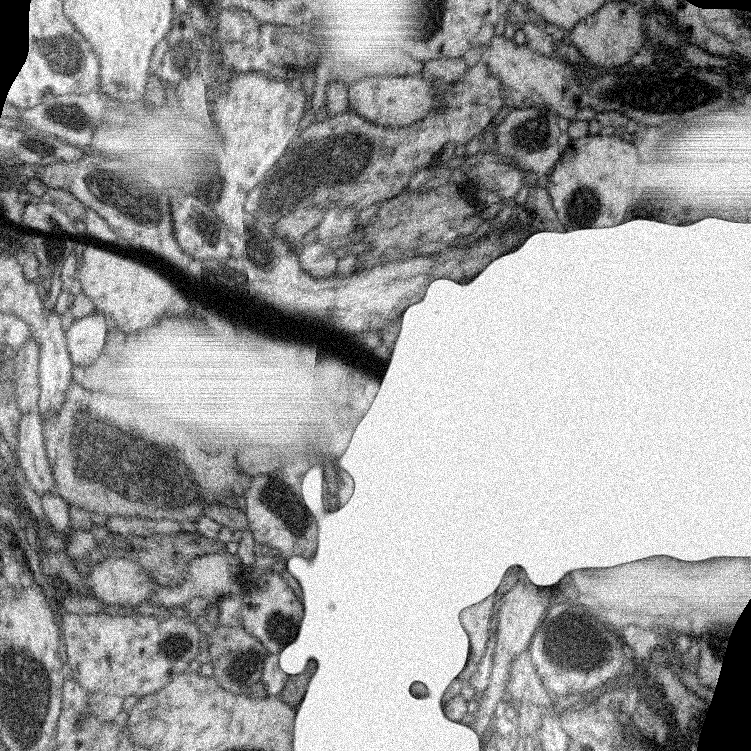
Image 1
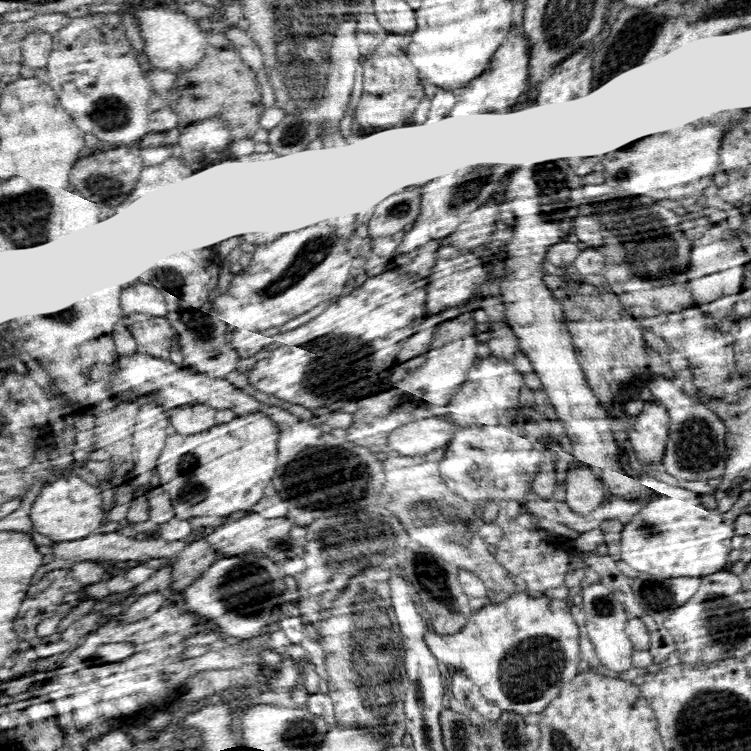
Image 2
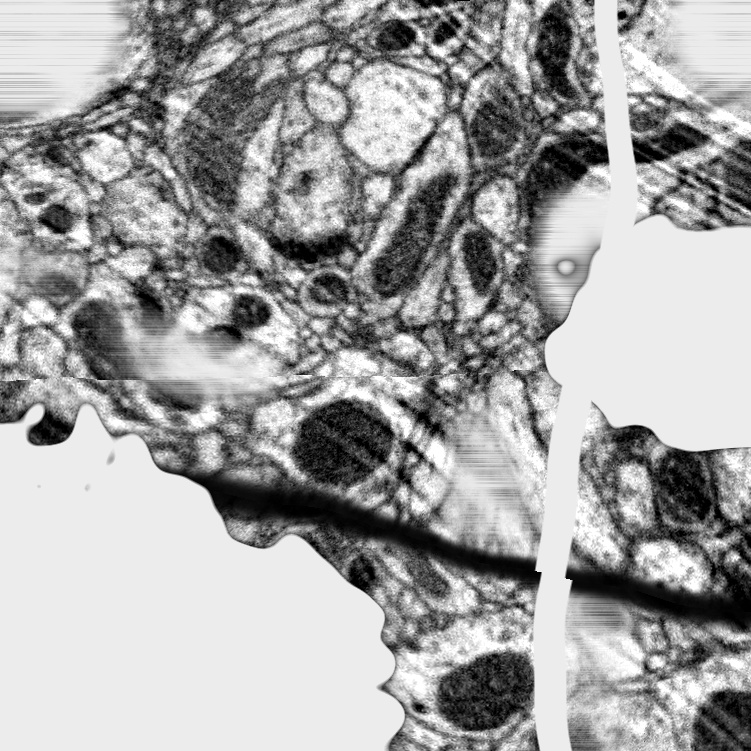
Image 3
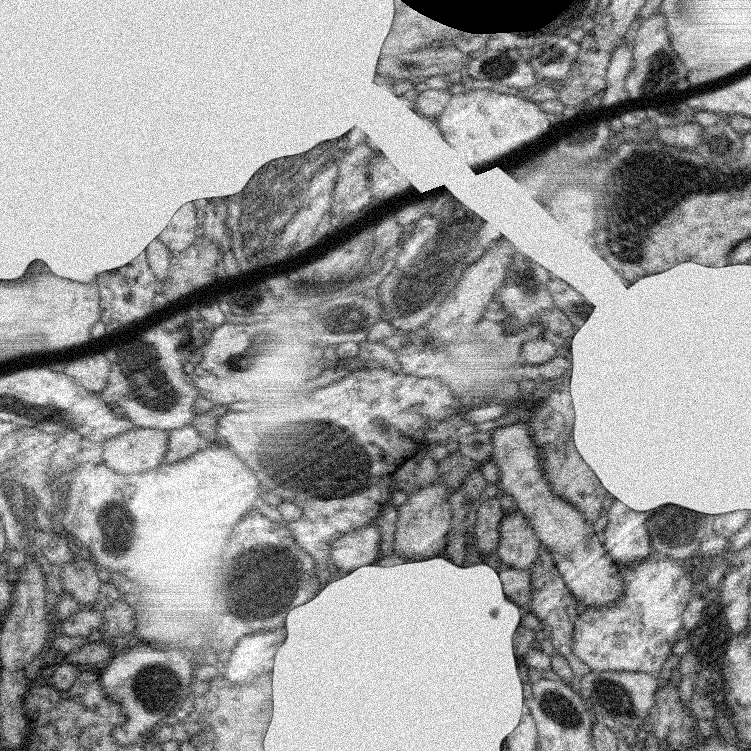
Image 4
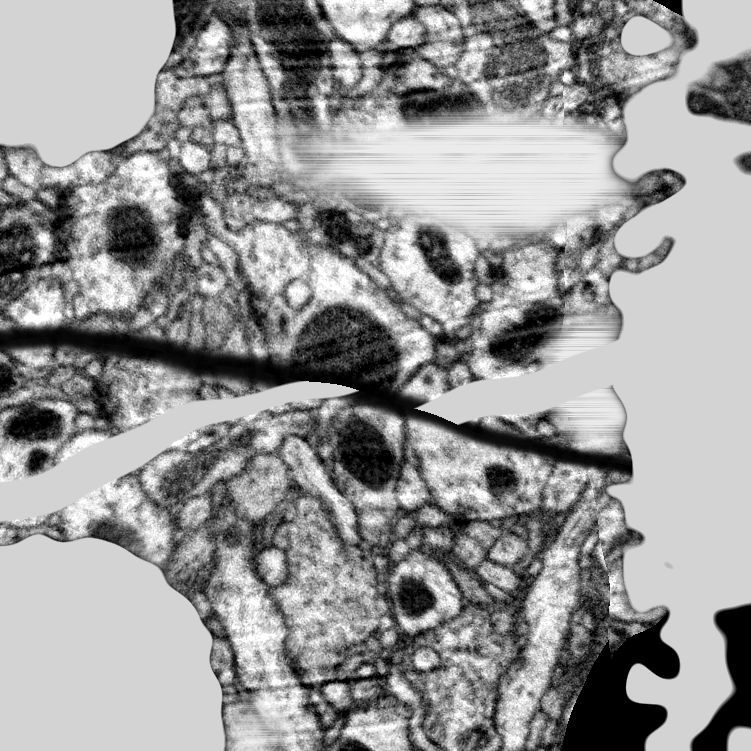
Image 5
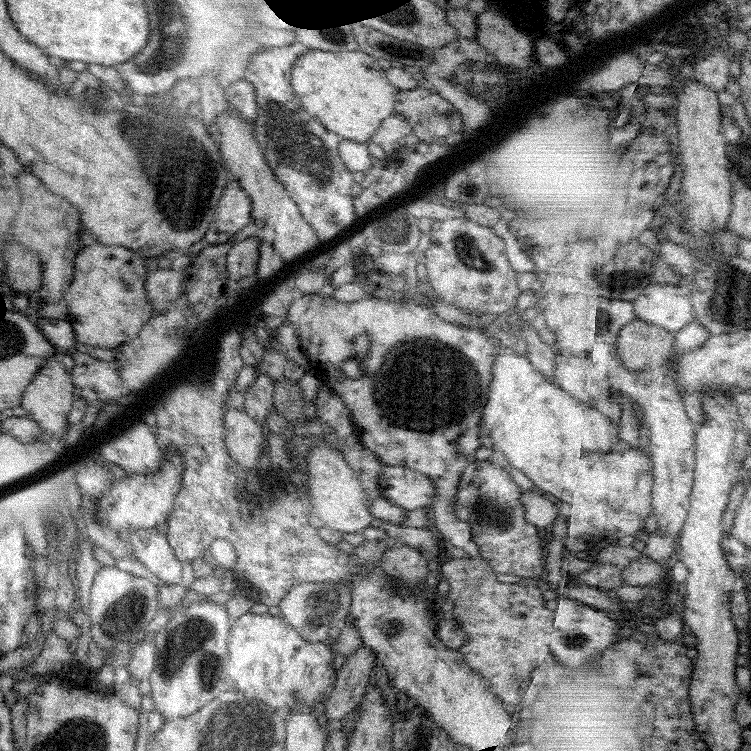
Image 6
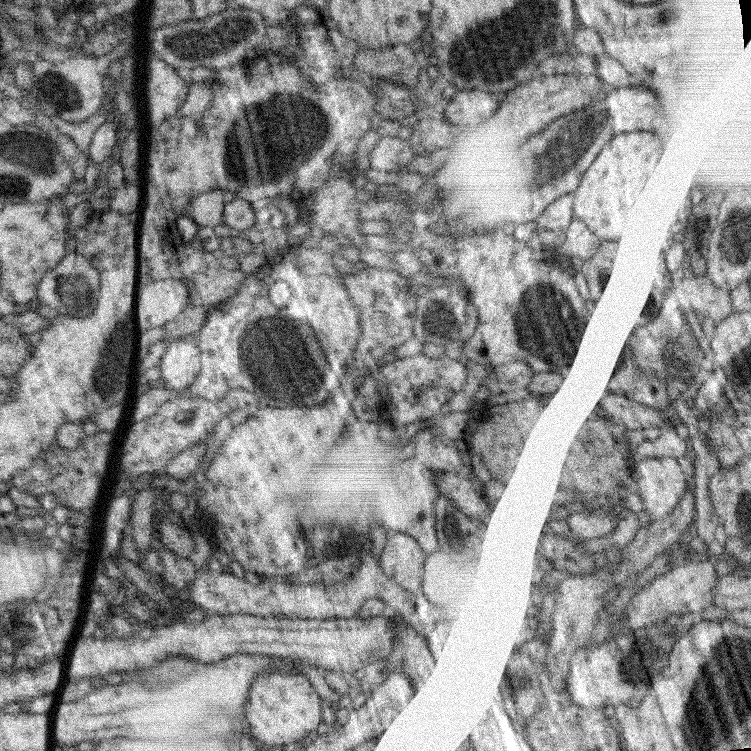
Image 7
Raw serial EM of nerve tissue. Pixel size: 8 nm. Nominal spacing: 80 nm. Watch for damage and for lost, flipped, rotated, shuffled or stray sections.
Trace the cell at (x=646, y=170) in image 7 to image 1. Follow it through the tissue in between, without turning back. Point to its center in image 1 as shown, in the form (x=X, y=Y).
(x=132, y=269)

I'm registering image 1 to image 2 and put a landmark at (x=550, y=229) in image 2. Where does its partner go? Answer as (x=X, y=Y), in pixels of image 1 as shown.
(x=276, y=265)

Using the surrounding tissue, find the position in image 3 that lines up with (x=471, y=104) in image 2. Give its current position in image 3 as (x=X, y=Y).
(x=408, y=200)

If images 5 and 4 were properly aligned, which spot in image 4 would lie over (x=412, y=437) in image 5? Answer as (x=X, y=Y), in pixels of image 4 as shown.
(x=223, y=540)

